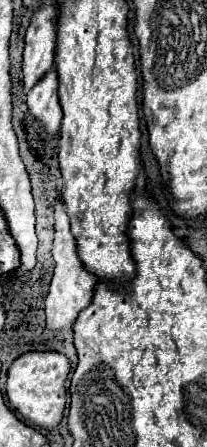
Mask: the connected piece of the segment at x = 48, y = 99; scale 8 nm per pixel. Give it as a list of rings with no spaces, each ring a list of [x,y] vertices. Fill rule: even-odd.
[[[52,68],[40,78],[34,90],[28,92],[28,110],[50,134],[58,134],[62,122],[62,108],[58,100],[58,72]]]

